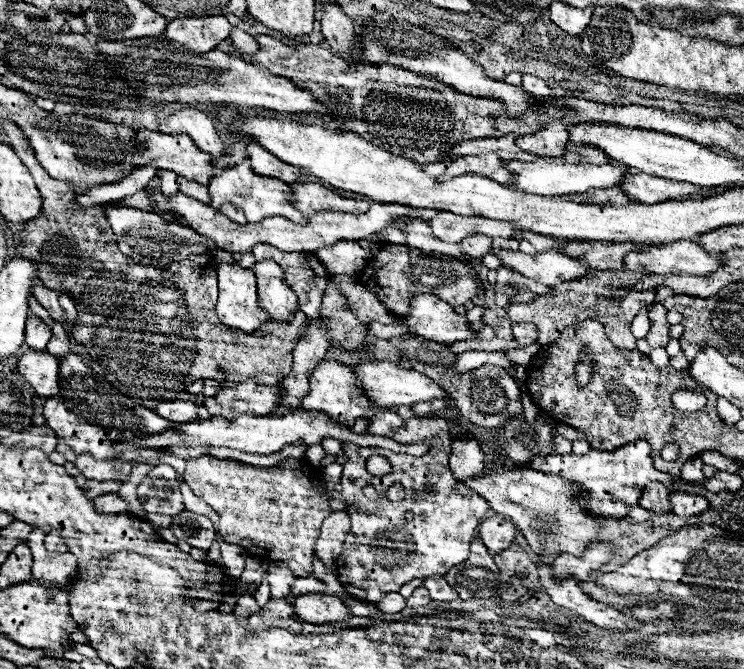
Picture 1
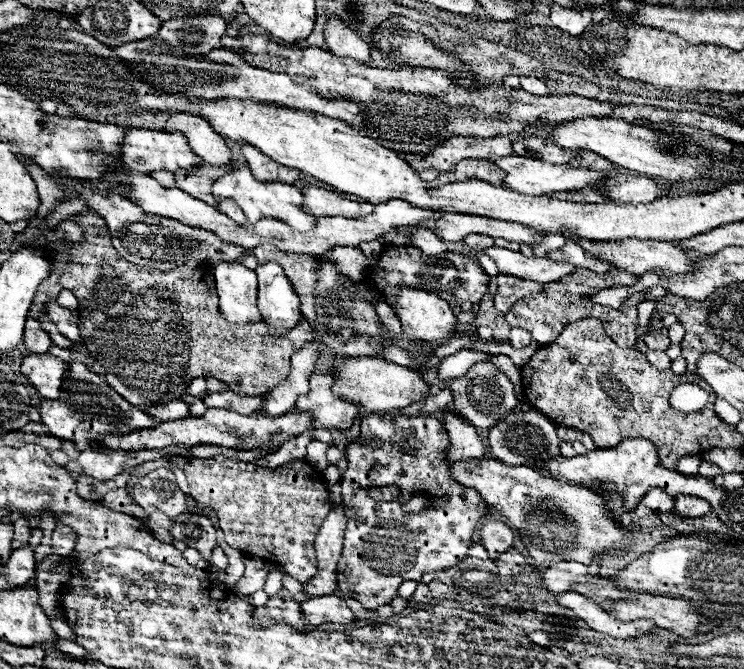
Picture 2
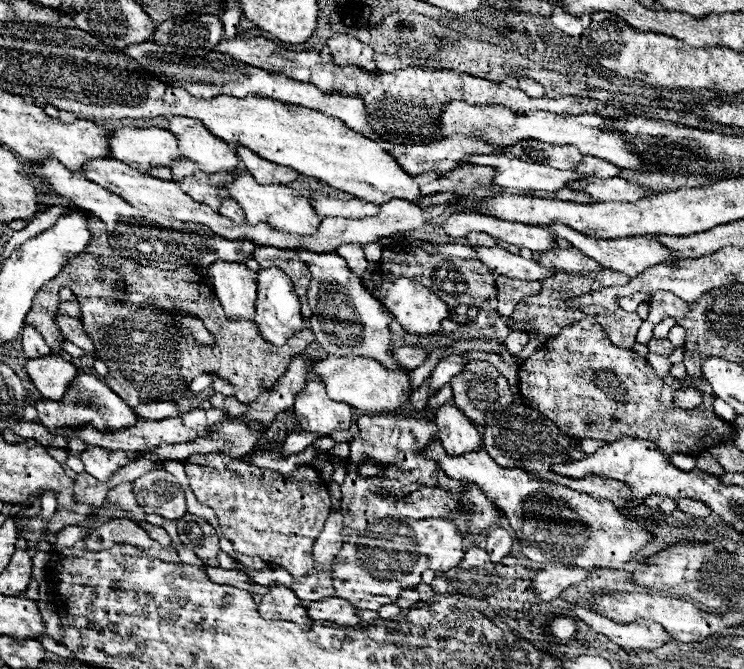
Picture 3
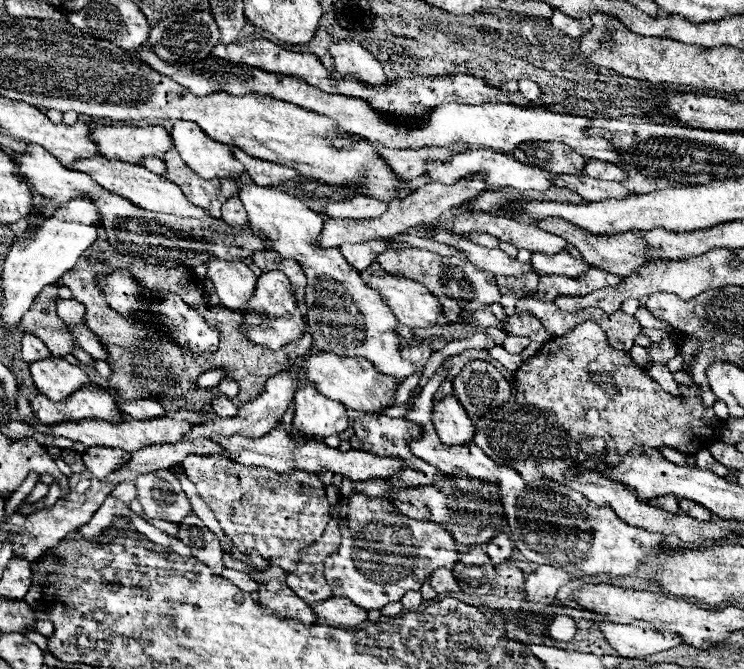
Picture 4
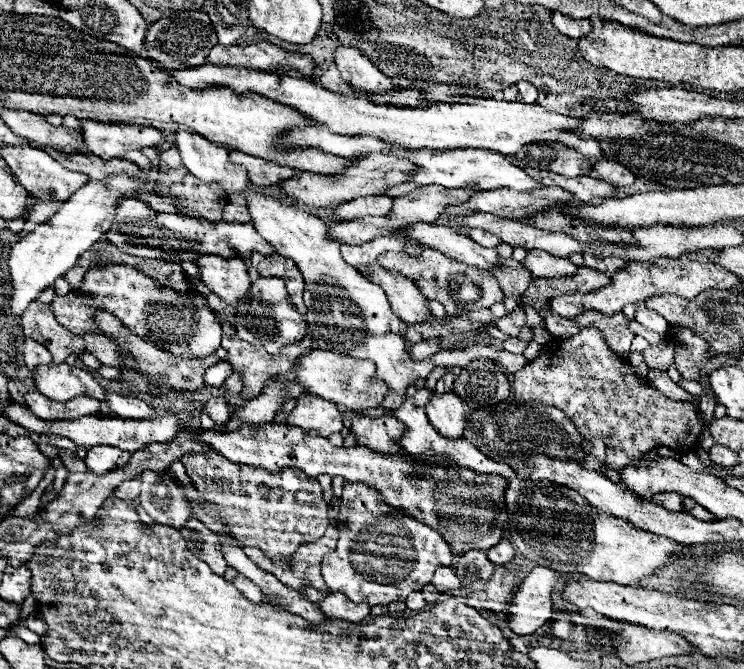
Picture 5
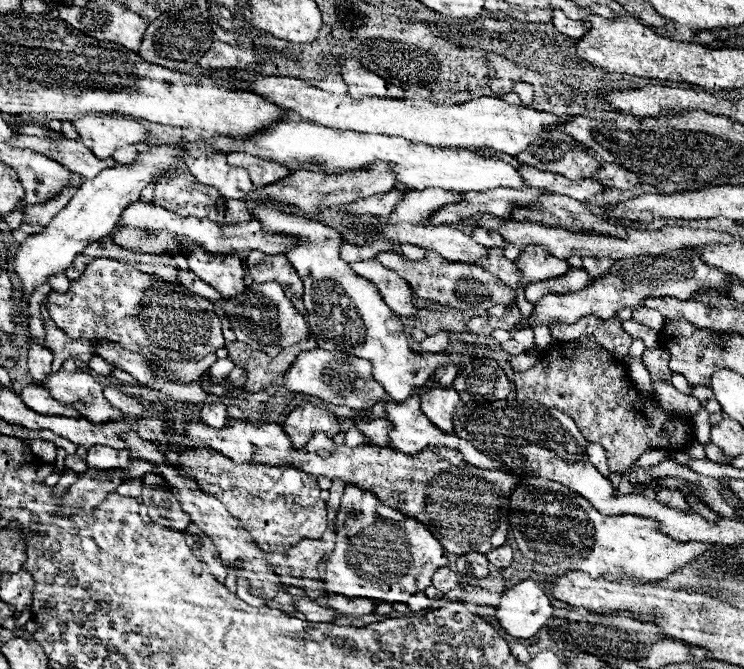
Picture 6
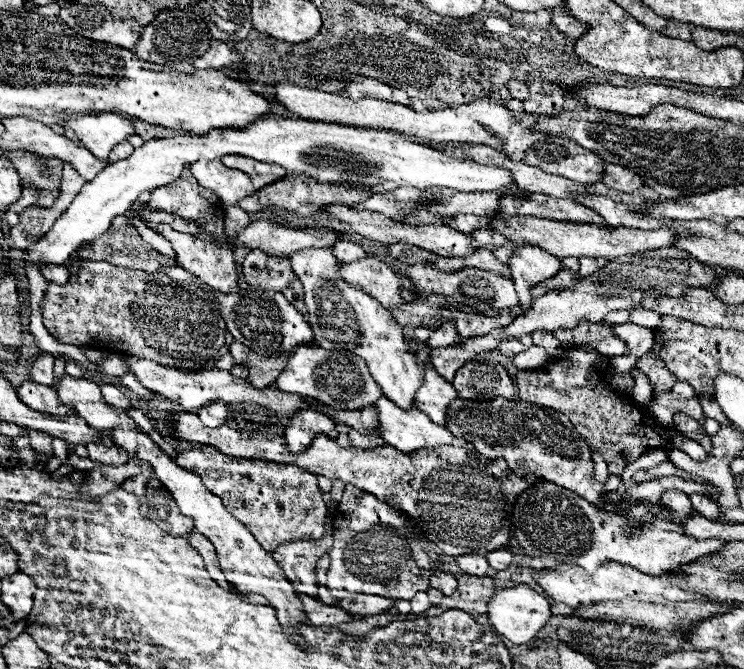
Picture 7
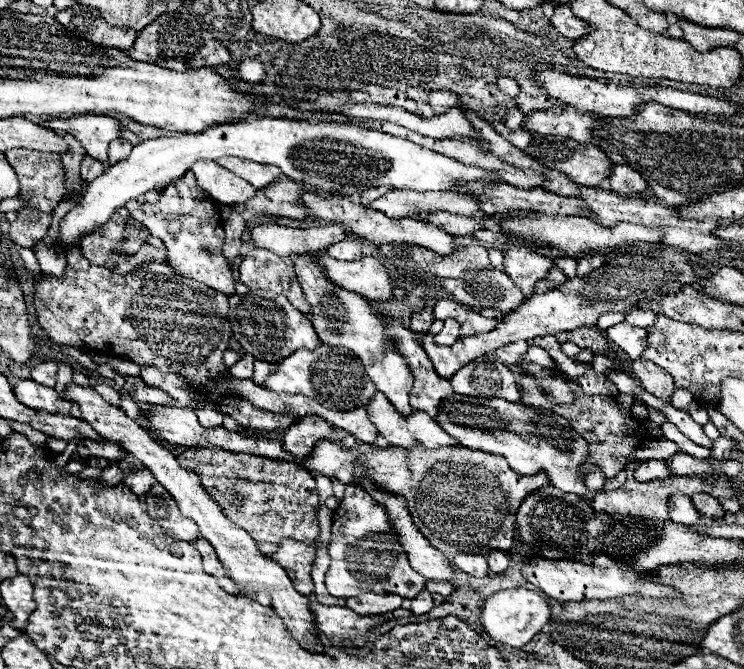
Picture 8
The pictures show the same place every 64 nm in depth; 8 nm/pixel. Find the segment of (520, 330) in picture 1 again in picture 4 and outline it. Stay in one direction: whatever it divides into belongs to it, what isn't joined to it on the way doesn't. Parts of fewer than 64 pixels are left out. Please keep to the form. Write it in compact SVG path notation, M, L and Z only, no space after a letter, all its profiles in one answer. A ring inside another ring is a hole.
M508 336L502 346L504 346L510 354L520 354L528 344L530 344L530 338L524 338L524 336Z

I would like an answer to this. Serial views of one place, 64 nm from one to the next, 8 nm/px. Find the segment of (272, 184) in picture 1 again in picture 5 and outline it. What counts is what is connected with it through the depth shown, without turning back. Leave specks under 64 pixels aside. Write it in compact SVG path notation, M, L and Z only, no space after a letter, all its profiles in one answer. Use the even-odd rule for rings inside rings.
M252 192L246 196L248 208L252 214L254 228L262 238L274 242L274 248L280 256L294 260L304 278L304 304L308 308L306 322L308 334L312 336L316 348L348 354L354 358L368 358L376 362L376 378L386 382L392 392L406 394L410 386L418 380L426 378L436 368L444 366L460 366L466 368L472 360L480 358L500 362L508 372L518 372L530 360L524 354L500 352L494 346L470 346L464 350L440 350L426 360L412 360L406 350L406 340L402 334L402 320L390 310L386 294L380 286L368 282L358 274L356 268L346 264L340 256L340 242L330 240L328 226L316 218L306 214L294 204L286 204L284 200L276 200L264 196L260 192Z

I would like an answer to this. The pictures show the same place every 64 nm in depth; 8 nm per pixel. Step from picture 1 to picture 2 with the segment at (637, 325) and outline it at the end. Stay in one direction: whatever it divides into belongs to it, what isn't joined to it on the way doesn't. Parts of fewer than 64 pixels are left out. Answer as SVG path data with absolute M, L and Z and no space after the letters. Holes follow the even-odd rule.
M644 300L644 302L640 302L638 304L638 318L640 318L640 330L648 324L648 320L650 320L650 316L652 316L652 312L654 312L654 304L650 302L650 300Z

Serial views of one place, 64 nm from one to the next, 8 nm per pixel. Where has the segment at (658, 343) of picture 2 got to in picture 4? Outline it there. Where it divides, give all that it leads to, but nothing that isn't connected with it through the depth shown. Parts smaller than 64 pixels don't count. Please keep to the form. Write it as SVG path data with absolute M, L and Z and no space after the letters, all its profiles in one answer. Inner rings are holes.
M670 338L662 340L660 344L650 344L648 346L648 358L650 362L658 362L658 364L666 364L668 360L672 360L678 354L676 346L672 344Z

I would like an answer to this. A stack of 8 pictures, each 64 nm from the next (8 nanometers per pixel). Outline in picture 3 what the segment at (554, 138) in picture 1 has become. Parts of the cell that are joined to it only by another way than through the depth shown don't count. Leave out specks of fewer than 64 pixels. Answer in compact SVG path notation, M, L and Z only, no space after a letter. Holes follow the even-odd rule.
M522 140L514 144L510 152L526 162L538 162L558 170L576 170L576 166L582 162L582 154L578 154L578 150L572 146L554 146L538 140Z

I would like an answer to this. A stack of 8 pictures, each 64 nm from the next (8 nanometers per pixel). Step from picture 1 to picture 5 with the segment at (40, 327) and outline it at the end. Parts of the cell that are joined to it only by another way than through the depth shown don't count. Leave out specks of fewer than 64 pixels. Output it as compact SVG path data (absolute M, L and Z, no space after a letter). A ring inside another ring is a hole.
M26 338L26 344L24 344L24 362L34 372L42 364L52 364L52 356L50 356L50 352L40 342L36 342L32 338Z

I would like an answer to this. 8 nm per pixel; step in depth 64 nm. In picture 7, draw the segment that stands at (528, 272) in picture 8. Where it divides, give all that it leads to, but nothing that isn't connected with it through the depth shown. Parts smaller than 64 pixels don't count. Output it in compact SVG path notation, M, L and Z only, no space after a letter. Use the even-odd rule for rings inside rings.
M518 246L514 248L508 268L512 274L512 282L516 286L518 296L520 296L519 307L526 312L531 306L530 288L536 286L542 280L552 278L562 270L562 264L558 258L552 254L546 254L538 246Z

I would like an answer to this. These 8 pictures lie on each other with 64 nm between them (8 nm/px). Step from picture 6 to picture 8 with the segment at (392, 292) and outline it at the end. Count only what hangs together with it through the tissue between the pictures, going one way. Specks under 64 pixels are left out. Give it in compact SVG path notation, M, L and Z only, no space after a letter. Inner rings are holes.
M326 250L310 252L314 262L322 268L324 278L344 290L364 294L370 300L388 300L392 298L392 280L386 266L372 256L360 260L342 262L330 258Z

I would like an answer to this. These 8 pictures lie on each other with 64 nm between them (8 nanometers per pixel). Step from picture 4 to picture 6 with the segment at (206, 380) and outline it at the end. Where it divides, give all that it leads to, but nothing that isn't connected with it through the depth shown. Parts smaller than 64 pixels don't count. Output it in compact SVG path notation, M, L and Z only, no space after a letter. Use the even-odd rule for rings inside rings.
M218 358L212 366L210 366L210 374L216 378L216 380L222 380L226 378L234 368L234 362L230 358Z

